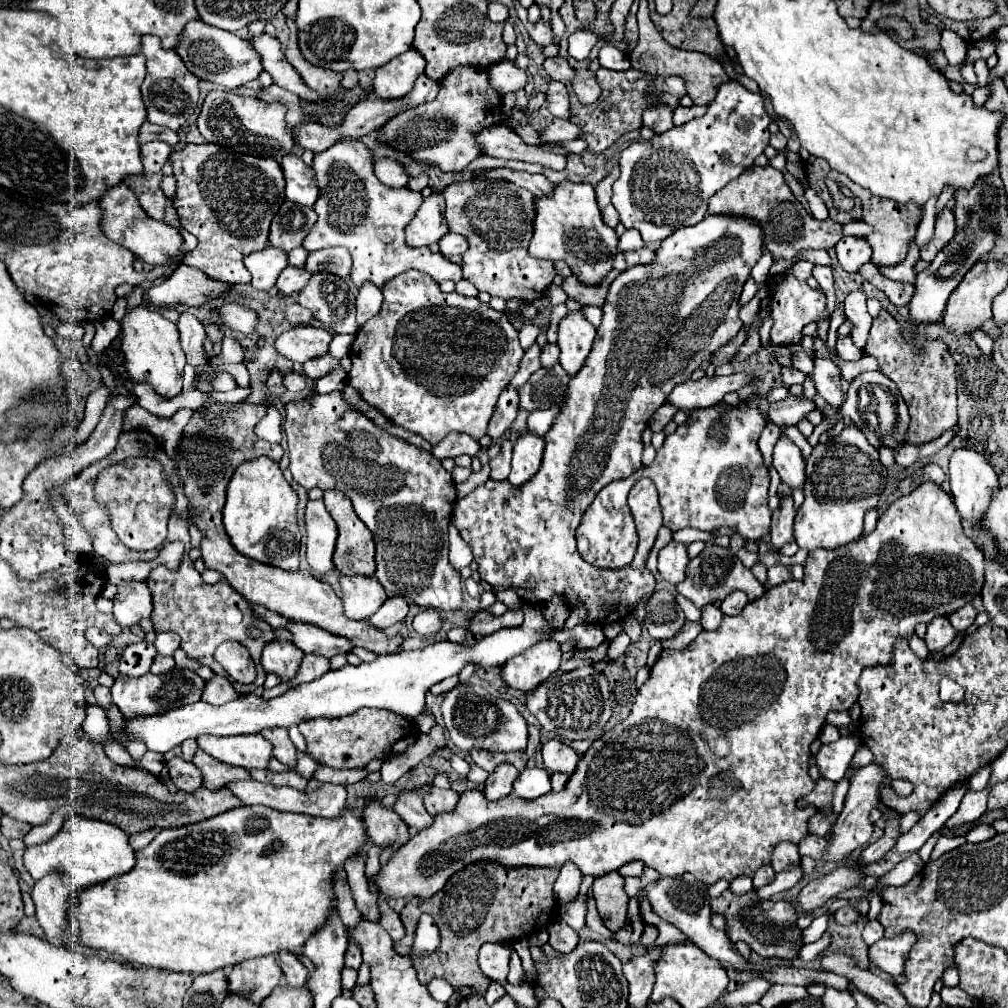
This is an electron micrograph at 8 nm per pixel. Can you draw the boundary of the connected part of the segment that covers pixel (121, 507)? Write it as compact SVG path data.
M129 458L125 462L113 464L99 474L94 490L96 500L107 508L111 516L115 534L127 548L153 550L165 542L175 494L165 482L159 462L149 458Z

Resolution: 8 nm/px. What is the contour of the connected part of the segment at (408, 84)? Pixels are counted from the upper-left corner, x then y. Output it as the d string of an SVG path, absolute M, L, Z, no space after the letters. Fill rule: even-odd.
M411 48L375 70L373 92L383 100L403 98L413 90L413 82L417 80L419 74L423 74L423 70L425 70L423 56Z

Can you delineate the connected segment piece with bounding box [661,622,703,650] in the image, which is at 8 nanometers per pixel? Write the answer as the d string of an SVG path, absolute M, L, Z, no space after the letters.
M685 622L685 626L675 634L675 638L663 640L663 648L675 648L675 650L683 650L691 640L697 638L697 634L701 632L701 624L699 622Z

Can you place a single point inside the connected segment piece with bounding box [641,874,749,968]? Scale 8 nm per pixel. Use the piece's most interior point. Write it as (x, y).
(682, 901)

